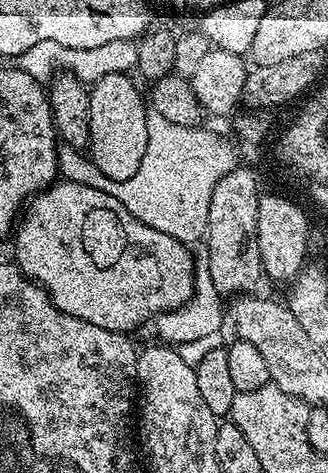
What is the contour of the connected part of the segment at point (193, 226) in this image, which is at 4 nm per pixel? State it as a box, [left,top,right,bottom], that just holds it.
[57,108,241,244]

